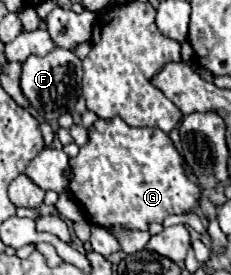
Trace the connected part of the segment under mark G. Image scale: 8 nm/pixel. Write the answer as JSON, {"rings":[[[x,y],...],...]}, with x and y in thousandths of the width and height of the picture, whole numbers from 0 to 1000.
{"rings":[[[519,422],[476,436],[433,429],[381,465],[381,516],[346,531],[338,567],[303,575],[303,611],[312,647],[294,691],[355,742],[381,800],[468,844],[494,822],[537,836],[641,836],[649,807],[701,807],[736,778],[814,771],[866,749],[874,684],[831,662],[831,618],[753,538],[736,495],[693,465],[571,465]]]}

